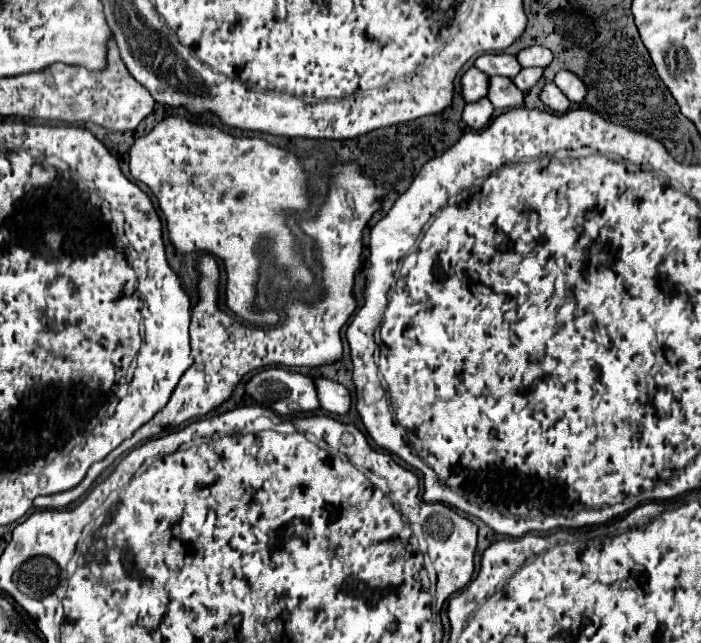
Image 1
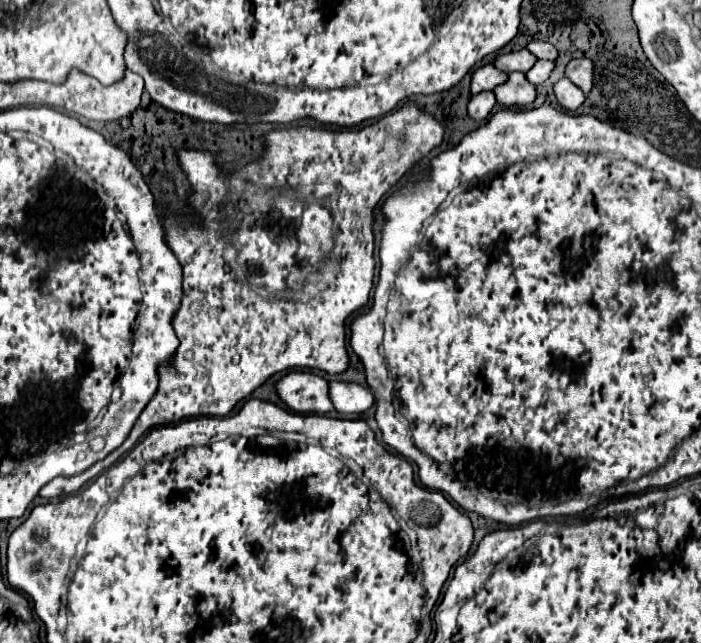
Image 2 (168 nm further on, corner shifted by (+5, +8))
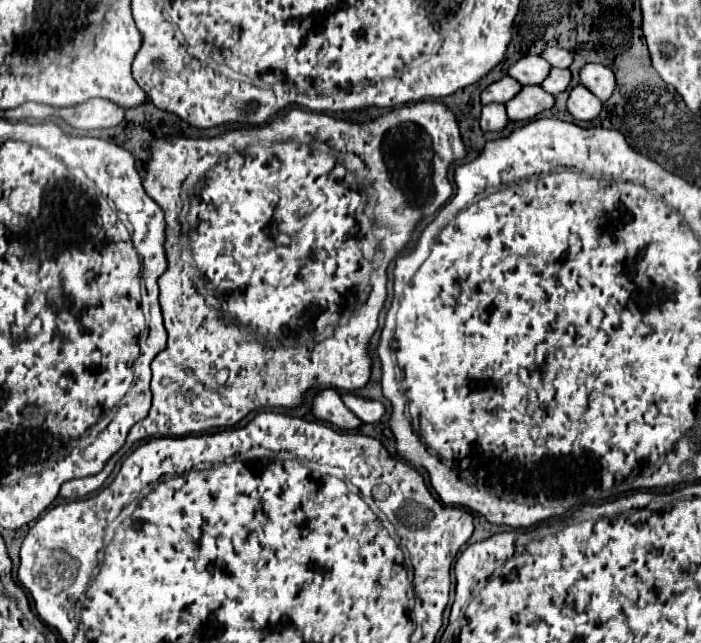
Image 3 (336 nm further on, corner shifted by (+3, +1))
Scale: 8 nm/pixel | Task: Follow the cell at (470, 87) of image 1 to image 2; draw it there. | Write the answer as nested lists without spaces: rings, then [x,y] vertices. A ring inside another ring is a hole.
[[[487,64],[483,68],[477,68],[473,72],[473,80],[471,80],[471,92],[473,94],[479,94],[479,92],[485,92],[485,90],[493,90],[495,86],[503,84],[507,80],[507,74],[497,70],[495,66]]]

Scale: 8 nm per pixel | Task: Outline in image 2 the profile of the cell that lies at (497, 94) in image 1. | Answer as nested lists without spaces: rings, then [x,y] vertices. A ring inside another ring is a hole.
[[[521,72],[509,74],[509,80],[497,86],[493,92],[497,96],[497,102],[505,108],[523,108],[531,104],[537,96],[535,86],[529,80],[525,80],[525,74]]]

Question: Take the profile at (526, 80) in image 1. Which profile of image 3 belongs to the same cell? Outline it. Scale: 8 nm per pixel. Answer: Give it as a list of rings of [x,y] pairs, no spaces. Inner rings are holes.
[[[553,67],[553,69],[549,71],[549,75],[547,75],[547,79],[541,83],[541,87],[543,87],[547,93],[557,95],[557,93],[561,93],[561,91],[567,89],[569,81],[571,81],[571,71],[569,71],[569,69],[555,69],[555,67]]]

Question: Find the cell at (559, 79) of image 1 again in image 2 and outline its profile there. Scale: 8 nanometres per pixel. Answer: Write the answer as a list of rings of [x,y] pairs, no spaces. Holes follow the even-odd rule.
[[[585,58],[571,60],[571,62],[567,64],[565,76],[567,76],[573,84],[577,84],[585,94],[589,94],[591,88],[593,88],[593,62],[591,62],[591,60],[585,60]]]

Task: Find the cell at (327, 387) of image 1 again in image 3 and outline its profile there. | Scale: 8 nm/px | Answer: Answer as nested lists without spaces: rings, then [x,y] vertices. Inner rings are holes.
[[[341,393],[343,403],[363,421],[363,423],[375,423],[381,419],[381,415],[385,413],[385,407],[381,401],[373,401],[373,399],[365,399],[365,397],[357,397],[353,393]]]

